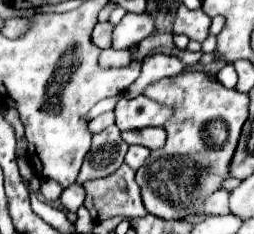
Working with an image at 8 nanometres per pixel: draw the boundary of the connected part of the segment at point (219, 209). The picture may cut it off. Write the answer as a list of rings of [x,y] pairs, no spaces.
[[[220,189],[214,195],[208,197],[208,201],[204,203],[204,207],[198,211],[198,215],[212,215],[212,213],[230,213],[228,207],[228,189]]]

